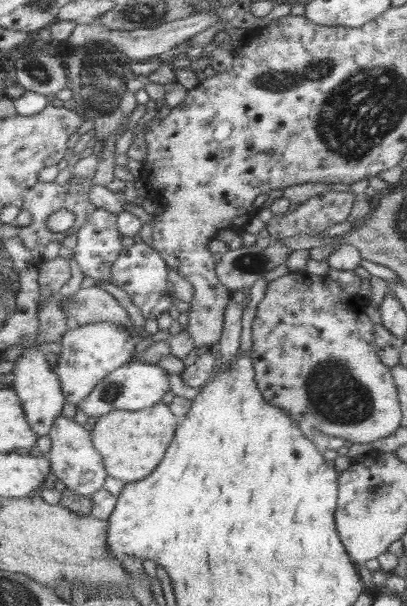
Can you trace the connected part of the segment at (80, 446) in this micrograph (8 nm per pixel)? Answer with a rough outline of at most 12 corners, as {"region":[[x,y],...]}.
{"region":[[60,416],[48,436],[51,468],[87,497],[109,477],[91,432]]}

